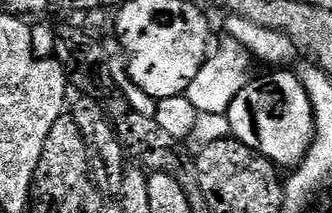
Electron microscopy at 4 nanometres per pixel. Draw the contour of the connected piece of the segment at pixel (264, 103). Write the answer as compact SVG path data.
M276 68L268 73L272 74L249 80L230 104L227 116L232 129L231 137L259 150L277 167L292 168L304 158L304 153L312 143L312 105L306 88L291 69Z

